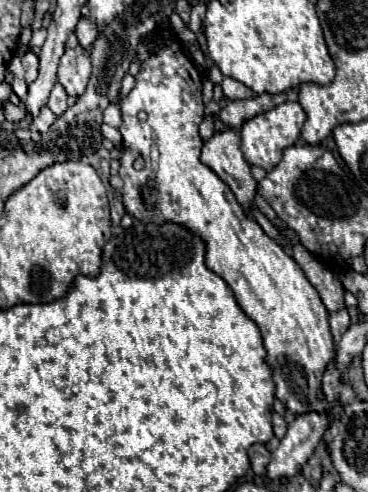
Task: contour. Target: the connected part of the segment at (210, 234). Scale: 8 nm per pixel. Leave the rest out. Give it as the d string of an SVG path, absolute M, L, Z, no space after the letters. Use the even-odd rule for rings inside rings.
M151 39L139 43L137 61L143 61L143 69L135 77L133 91L121 101L123 123L119 131L123 135L123 157L119 175L123 179L125 209L141 223L181 223L207 243L207 267L231 287L239 307L249 319L257 323L263 335L267 361L273 367L273 379L277 385L275 397L293 415L305 415L305 411L325 411L325 399L321 399L321 375L325 373L325 367L333 363L335 351L335 343L329 331L329 313L293 257L289 257L273 239L269 239L255 219L245 215L231 189L207 165L201 163L199 157L203 141L199 137L199 123L203 121L203 85L201 75L181 49L181 43L173 39L163 41L157 45L155 53L147 53L147 45L151 45ZM139 111L147 113L145 121L139 121ZM139 157L145 159L145 167L137 171L133 163Z

